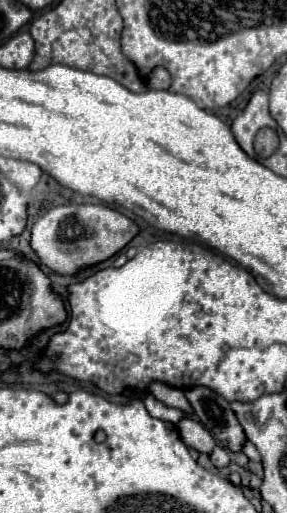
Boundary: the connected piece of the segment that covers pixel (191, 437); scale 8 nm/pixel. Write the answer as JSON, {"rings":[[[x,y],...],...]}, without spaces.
{"rings":[[[185,416],[179,423],[177,423],[177,429],[183,437],[183,441],[193,447],[195,451],[201,451],[201,453],[211,453],[213,447],[217,445],[213,435],[193,417]]]}

